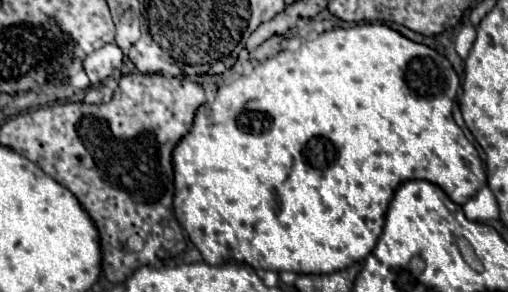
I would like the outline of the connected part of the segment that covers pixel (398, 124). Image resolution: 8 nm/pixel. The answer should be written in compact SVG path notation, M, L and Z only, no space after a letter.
M366 23L356 27L338 27L322 33L314 41L304 41L298 51L280 51L278 55L262 61L254 73L242 75L230 83L218 87L218 95L212 103L202 103L196 109L192 129L176 143L172 151L174 165L174 217L188 233L194 247L200 251L208 265L218 265L226 259L246 263L252 269L272 269L272 271L294 271L306 275L334 273L350 267L352 263L366 259L384 227L384 215L392 199L394 189L404 183L404 179L428 179L442 187L442 191L454 201L464 205L482 185L486 185L486 175L476 147L464 137L462 129L452 117L452 103L458 91L458 75L450 61L436 53L434 49L414 43L404 35L392 31L380 23Z

